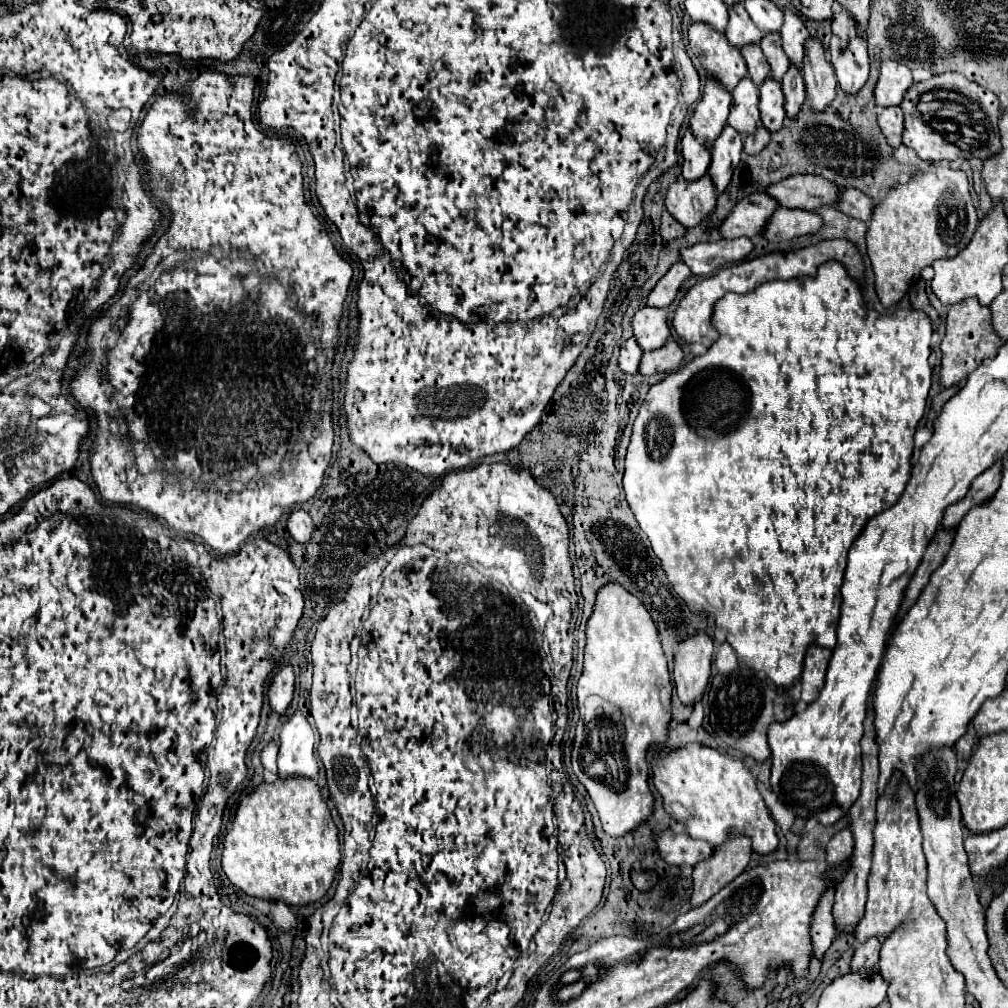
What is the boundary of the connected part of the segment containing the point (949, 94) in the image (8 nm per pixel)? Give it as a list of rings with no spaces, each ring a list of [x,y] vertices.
[[[943,73],[909,87],[901,109],[905,113],[903,145],[911,147],[923,161],[989,159],[999,153],[999,119],[1003,115],[999,97],[989,89],[967,81],[961,73]]]

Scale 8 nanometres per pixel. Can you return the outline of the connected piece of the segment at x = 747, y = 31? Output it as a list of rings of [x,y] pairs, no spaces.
[[[735,5],[729,9],[729,25],[727,25],[725,37],[735,49],[743,49],[745,45],[759,43],[763,37],[763,31],[759,31],[753,25],[743,5]]]

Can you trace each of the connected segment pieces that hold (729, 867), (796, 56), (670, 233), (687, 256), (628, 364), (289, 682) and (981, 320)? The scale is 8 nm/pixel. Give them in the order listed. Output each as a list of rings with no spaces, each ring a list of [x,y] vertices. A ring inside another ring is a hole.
[[[731,835],[727,843],[715,847],[711,859],[693,867],[691,907],[707,903],[725,883],[731,883],[749,863],[751,841],[745,835]]]
[[[785,11],[785,23],[781,27],[781,39],[783,39],[783,51],[793,67],[803,69],[803,55],[805,55],[805,43],[809,39],[809,31],[805,29],[801,17],[797,17],[791,11]]]
[[[665,211],[663,213],[663,223],[661,223],[661,237],[665,243],[669,241],[675,241],[679,237],[685,235],[685,227],[681,223],[675,223],[675,219]]]
[[[747,237],[719,239],[681,249],[681,261],[687,263],[687,267],[691,267],[693,275],[709,277],[727,263],[743,261],[751,251],[753,251],[753,241]]]
[[[631,337],[627,343],[623,343],[621,353],[619,353],[619,369],[623,373],[639,373],[639,363],[643,357],[643,349],[639,347],[639,343],[635,341],[635,337]]]
[[[283,667],[269,685],[269,703],[277,715],[285,715],[293,701],[293,669]]]
[[[963,299],[963,303],[951,305],[949,315],[947,315],[947,333],[941,343],[941,353],[943,353],[943,363],[941,363],[941,383],[945,387],[959,385],[979,367],[979,363],[985,357],[995,357],[997,349],[1003,345],[1003,341],[995,335],[991,329],[991,311],[989,307],[979,305],[977,299]]]

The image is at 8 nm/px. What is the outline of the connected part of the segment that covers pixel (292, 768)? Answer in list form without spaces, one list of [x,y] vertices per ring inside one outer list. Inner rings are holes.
[[[297,711],[281,729],[279,777],[315,779],[319,765],[315,761],[315,737],[307,719]]]

